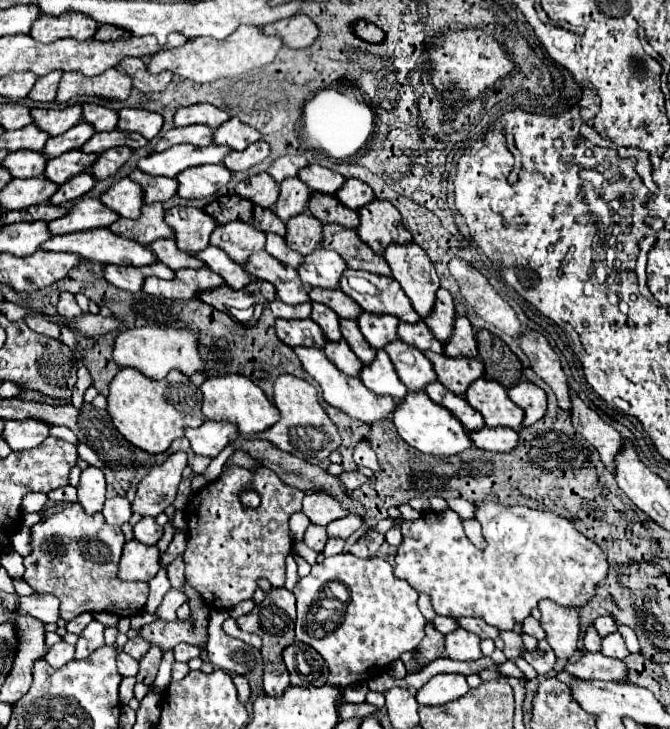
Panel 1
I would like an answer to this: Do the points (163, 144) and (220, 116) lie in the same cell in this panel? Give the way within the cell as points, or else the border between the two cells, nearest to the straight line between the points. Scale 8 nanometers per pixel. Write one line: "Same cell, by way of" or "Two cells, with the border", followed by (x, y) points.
Two cells, with the border (175, 126), (187, 127), (188, 125), (202, 124), (211, 127), (213, 130)

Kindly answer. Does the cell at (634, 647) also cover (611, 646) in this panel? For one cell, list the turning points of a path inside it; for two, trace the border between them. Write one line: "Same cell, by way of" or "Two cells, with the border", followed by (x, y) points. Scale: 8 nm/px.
Two cells, with the border (616, 630), (623, 637), (623, 640), (625, 641), (625, 645), (627, 646), (629, 653)

